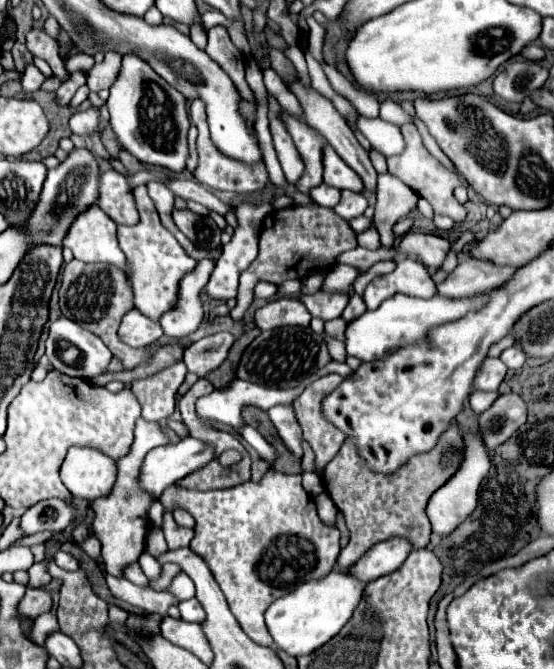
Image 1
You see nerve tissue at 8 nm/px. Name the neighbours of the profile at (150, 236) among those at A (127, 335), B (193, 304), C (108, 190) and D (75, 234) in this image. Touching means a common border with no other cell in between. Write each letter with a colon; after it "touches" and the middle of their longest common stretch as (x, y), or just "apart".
A: touches (145, 315)
B: touches (178, 291)
C: touches (137, 211)
D: touches (122, 251)

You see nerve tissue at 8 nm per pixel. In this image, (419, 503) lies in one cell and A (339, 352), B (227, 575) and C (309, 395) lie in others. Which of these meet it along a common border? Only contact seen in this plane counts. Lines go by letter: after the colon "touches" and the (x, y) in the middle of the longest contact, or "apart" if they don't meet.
A: apart
B: touches (337, 556)
C: touches (335, 454)

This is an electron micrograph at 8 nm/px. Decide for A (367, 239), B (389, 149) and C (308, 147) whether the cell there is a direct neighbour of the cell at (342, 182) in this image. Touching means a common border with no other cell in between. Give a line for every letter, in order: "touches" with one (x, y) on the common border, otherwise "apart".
A: apart
B: apart
C: touches (322, 163)

